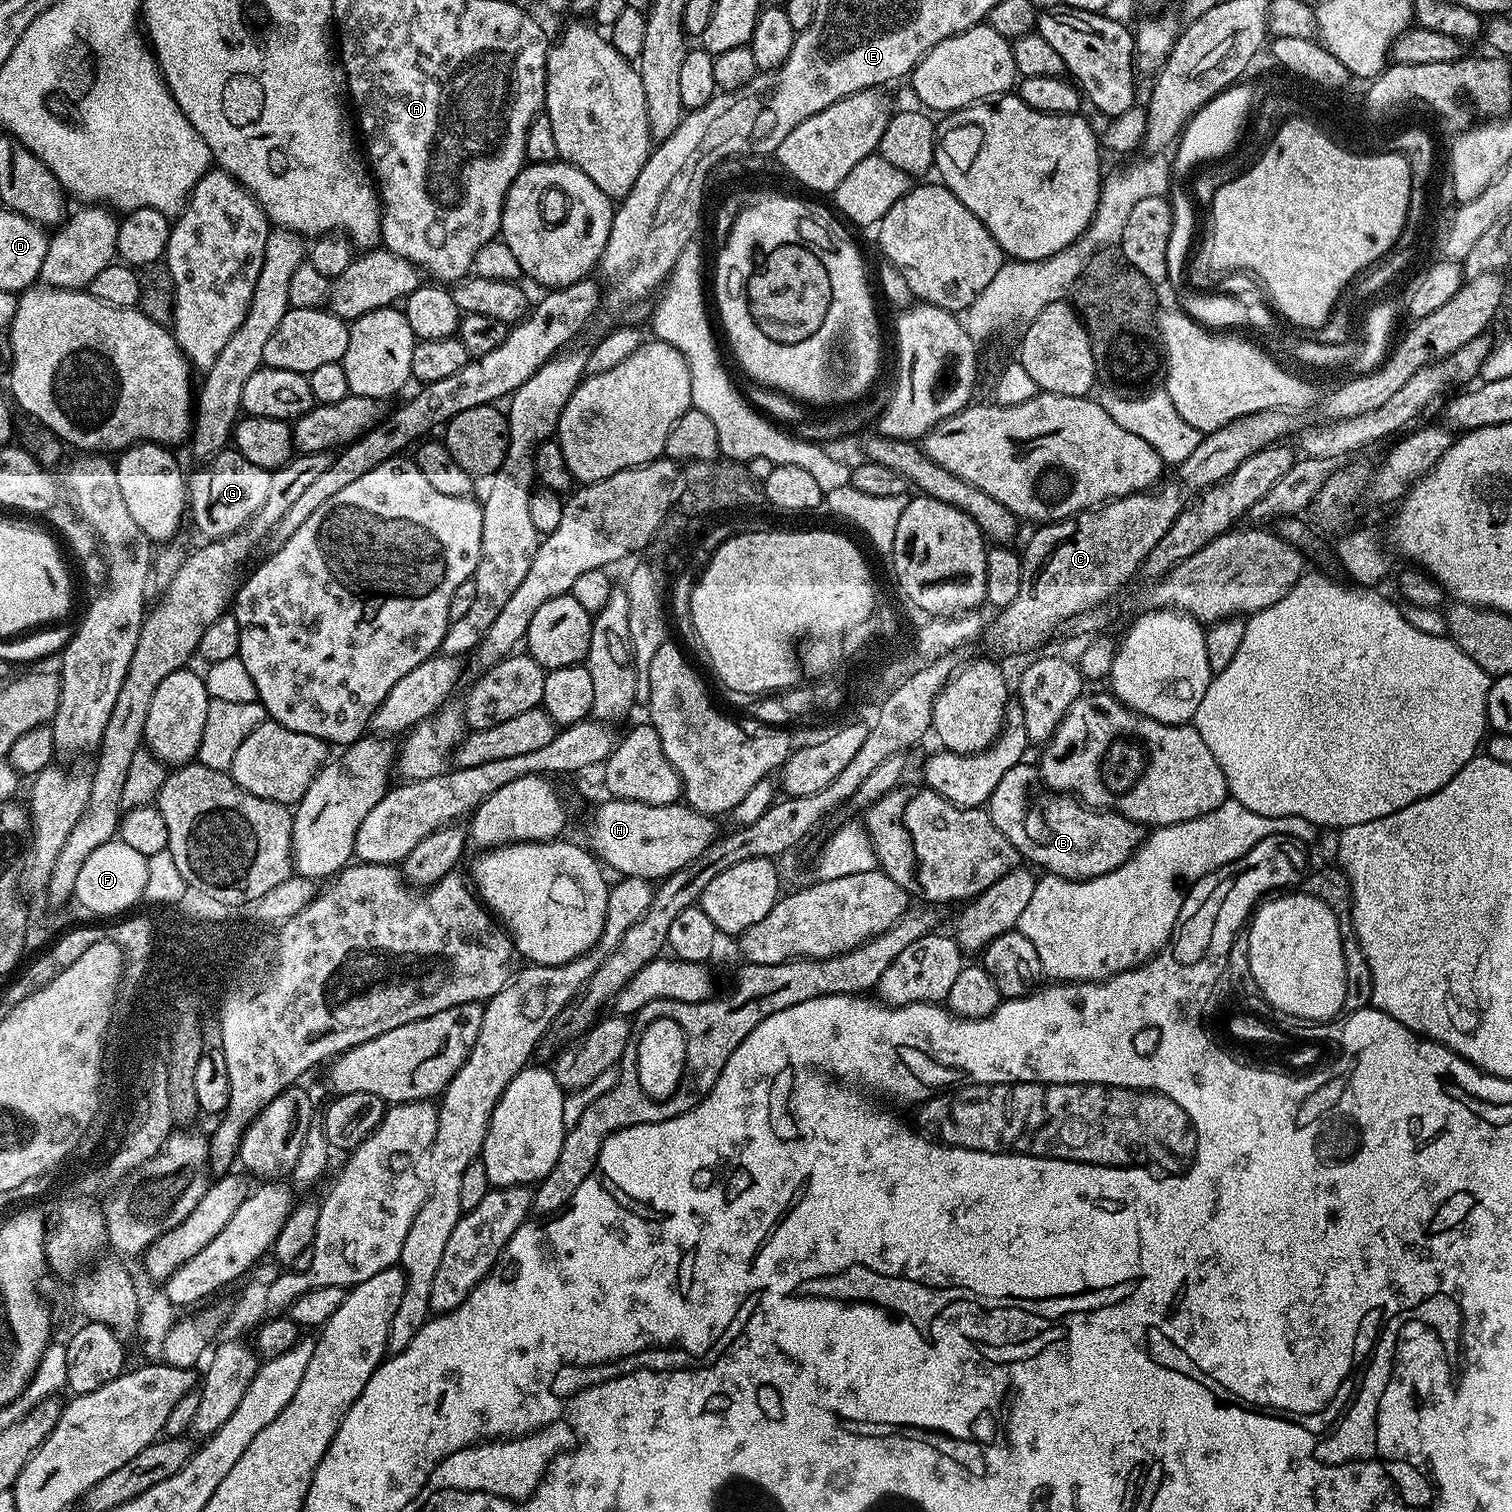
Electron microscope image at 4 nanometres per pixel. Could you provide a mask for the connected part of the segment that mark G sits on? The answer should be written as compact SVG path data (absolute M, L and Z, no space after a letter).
M229 446L219 452L211 460L207 461L193 476L189 475L186 480L186 498L190 503L190 516L198 523L204 524L200 532L205 541L221 540L230 534L234 534L239 528L250 523L254 514L258 514L260 507L266 502L266 494L270 491L270 478L272 472L262 466L254 466L250 458L246 458L235 447Z

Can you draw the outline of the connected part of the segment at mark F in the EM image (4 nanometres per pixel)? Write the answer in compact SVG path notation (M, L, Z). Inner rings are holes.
M119 838L103 843L86 858L75 883L75 903L98 916L118 914L142 900L148 880L148 857L131 849Z

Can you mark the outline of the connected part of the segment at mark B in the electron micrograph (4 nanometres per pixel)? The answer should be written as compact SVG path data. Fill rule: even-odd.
M1021 762L1006 774L1002 774L1002 782L994 786L994 794L988 799L986 809L994 826L1005 835L1019 852L1019 855L1029 865L1044 868L1045 873L1053 876L1061 876L1064 880L1089 880L1098 878L1102 874L1110 874L1110 870L1118 870L1118 866L1125 864L1142 843L1141 825L1127 820L1125 816L1119 816L1116 812L1097 810L1081 804L1074 796L1063 792L1040 790L1040 793L1032 792L1032 787L1038 784L1038 772L1028 762Z

